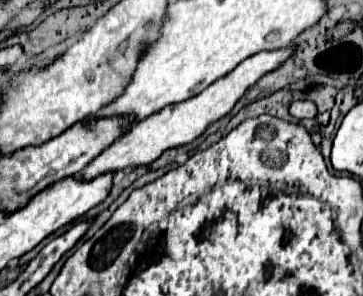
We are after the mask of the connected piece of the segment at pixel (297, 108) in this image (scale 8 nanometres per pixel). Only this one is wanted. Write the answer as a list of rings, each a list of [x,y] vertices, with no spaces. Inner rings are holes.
[[[293,101],[289,107],[289,113],[295,119],[307,119],[307,117],[315,117],[317,115],[317,107],[313,101]]]

